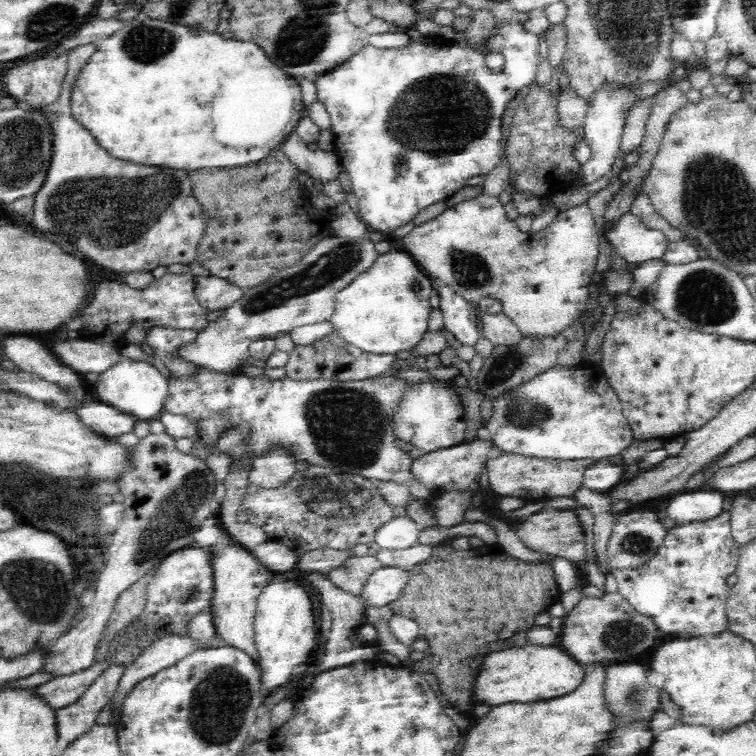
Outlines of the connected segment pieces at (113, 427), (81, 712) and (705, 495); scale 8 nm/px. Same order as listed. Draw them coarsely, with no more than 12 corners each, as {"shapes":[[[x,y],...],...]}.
{"shapes":[[[102,401],[77,406],[84,425],[104,436],[132,432],[136,419]],[[110,666],[74,705],[55,710],[59,753],[93,728],[124,675]],[[685,490],[667,498],[661,514],[678,525],[715,519],[726,494]]]}

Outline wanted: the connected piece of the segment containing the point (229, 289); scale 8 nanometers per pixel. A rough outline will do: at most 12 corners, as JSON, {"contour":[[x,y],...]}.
{"contour":[[216,275],[194,276],[208,312],[223,312],[244,289]]}

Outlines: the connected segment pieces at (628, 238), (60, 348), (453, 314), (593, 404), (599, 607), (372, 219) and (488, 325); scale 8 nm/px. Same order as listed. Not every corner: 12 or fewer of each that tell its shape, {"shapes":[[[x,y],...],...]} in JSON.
{"shapes":[[[628,210],[604,238],[632,266],[663,258],[668,238]],[[75,338],[49,346],[81,374],[104,372],[122,357],[108,343]],[[441,280],[444,329],[474,346],[481,334],[472,325],[468,303]],[[596,362],[498,393],[506,454],[607,459],[633,441]],[[622,593],[582,595],[558,642],[578,664],[626,664],[661,641]],[[538,35],[365,45],[315,80],[357,216],[392,232],[501,159]],[[481,312],[482,336],[516,344],[522,333],[503,312]]]}

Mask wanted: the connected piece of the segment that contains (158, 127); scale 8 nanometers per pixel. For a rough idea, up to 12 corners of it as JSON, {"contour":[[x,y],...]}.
{"contour":[[136,16],[71,112],[120,160],[254,164],[302,94],[255,41]]}

